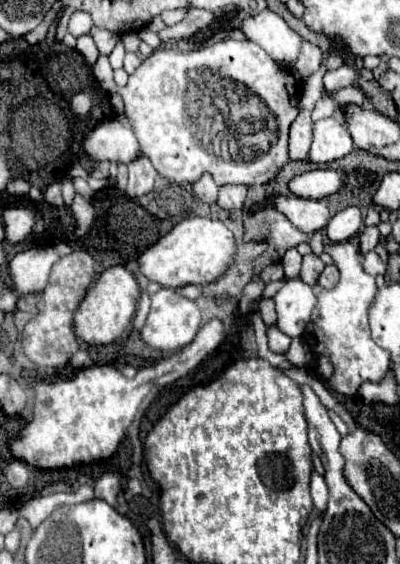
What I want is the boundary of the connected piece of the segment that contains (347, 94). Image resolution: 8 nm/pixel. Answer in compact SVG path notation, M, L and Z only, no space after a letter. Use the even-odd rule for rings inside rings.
M349 84L349 86L341 88L341 90L337 90L335 94L331 94L331 98L335 100L335 104L337 104L337 108L339 108L339 110L343 110L343 108L345 108L345 106L349 106L349 104L363 106L363 104L367 104L367 102L369 102L367 94L363 92L363 88L361 88L359 84Z

